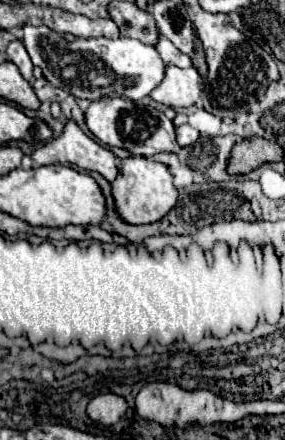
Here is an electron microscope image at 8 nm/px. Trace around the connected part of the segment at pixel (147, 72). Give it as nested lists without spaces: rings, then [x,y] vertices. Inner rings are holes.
[[[24,25],[22,27],[22,43],[36,67],[42,69],[44,77],[58,89],[68,91],[80,99],[100,99],[106,95],[120,95],[132,101],[138,101],[162,81],[164,77],[164,61],[152,45],[144,45],[136,39],[76,39],[68,43],[62,35],[52,29],[40,25]]]

